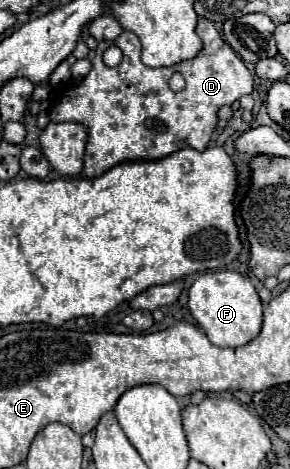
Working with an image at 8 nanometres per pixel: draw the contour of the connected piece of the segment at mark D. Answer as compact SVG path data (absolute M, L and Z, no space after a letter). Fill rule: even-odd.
M204 19L198 21L196 33L202 39L202 51L188 61L172 67L152 69L140 61L140 41L132 31L124 31L112 45L118 45L124 59L118 67L106 67L102 53L110 41L98 43L96 57L90 73L80 85L70 85L58 93L56 105L50 111L50 121L76 121L88 127L84 175L98 177L122 161L160 159L182 147L204 151L218 123L218 109L232 105L242 95L252 93L254 75L246 69L244 61L220 37L216 27ZM180 71L186 87L174 93L168 87L172 73Z

